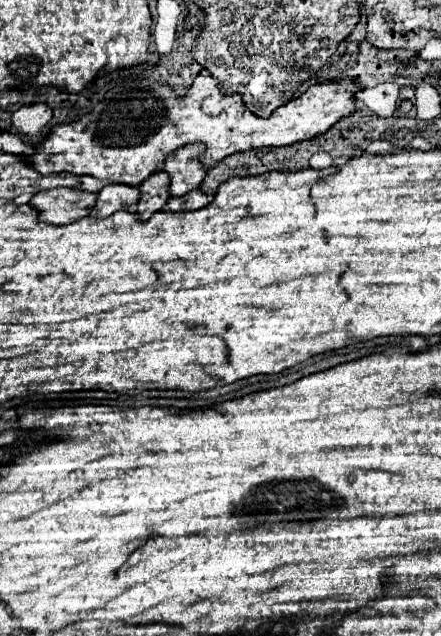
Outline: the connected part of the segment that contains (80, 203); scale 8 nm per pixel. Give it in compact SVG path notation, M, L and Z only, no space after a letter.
M69 187L39 191L31 199L31 203L41 211L39 221L51 225L69 225L91 215L95 201L97 195Z

